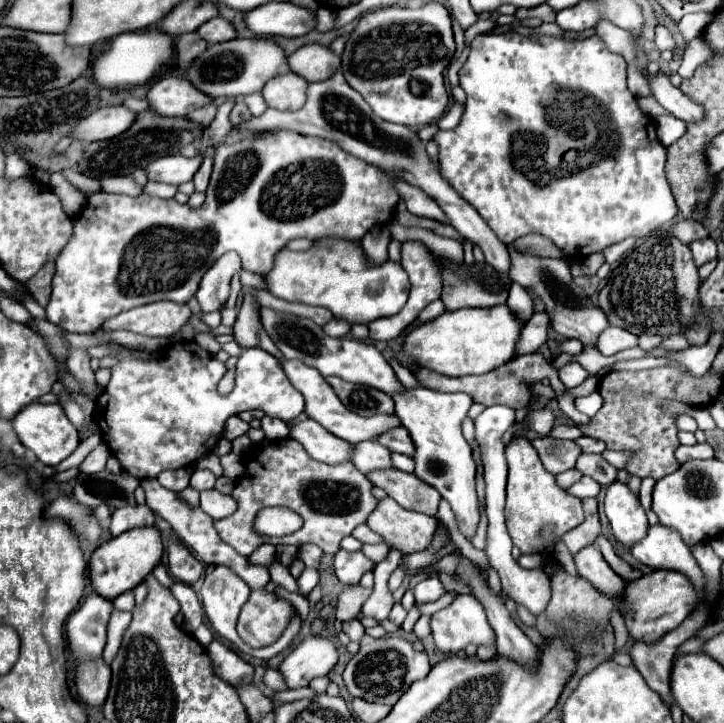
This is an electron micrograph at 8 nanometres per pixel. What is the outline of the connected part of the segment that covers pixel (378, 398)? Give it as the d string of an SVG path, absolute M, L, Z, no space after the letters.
M327 377L327 383L333 387L337 397L341 399L341 403L347 409L351 409L353 413L361 415L361 417L393 415L395 413L393 399L383 391L353 385L353 383L347 383L347 381L339 379L339 377Z

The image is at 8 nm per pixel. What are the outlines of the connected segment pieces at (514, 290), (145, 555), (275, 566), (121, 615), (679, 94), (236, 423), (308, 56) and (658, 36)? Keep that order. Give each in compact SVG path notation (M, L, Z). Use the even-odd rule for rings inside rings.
M513 283L511 285L507 307L511 311L515 311L515 319L519 319L521 323L525 323L533 315L533 299L527 293L525 287L519 287L519 283Z
M157 527L131 529L119 537L105 541L103 545L99 545L93 551L93 555L89 559L89 581L91 581L93 593L101 595L107 601L113 601L121 593L135 589L145 579L145 575L153 571L153 567L161 559L161 555L163 555L163 545L161 545Z
M275 558L272 562L269 571L272 581L281 585L289 592L300 594L297 580L291 576L289 569L285 567L278 558Z
M113 609L111 619L107 623L107 645L105 645L105 651L103 651L103 661L105 663L111 665L111 661L115 659L115 655L119 651L119 645L121 645L121 639L125 635L127 627L131 625L131 619L133 619L133 613Z
M649 77L649 85L653 89L653 97L677 119L685 123L699 123L705 117L705 109L691 97L687 97L679 87L673 87L667 77Z
M235 415L227 420L223 436L229 441L233 441L237 437L247 433L251 427L249 423L245 423L239 416Z
M305 45L287 57L289 69L301 75L307 83L329 79L341 65L341 59L323 45Z
M663 25L657 27L657 31L655 31L655 45L657 45L659 51L667 51L667 49L673 51L675 49L675 39L673 39L673 35L671 35L671 31L667 27L663 27Z

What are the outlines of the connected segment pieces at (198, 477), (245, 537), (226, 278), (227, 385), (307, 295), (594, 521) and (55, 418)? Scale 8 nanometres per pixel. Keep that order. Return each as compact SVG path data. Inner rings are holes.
M195 469L193 475L191 475L191 487L197 489L197 491L207 491L207 489L213 489L215 485L215 475L209 471L209 469Z
M291 437L273 441L271 447L267 449L253 447L243 457L243 463L247 467L247 473L241 481L237 481L231 493L237 499L239 509L231 517L215 521L215 527L221 539L241 555L251 555L263 543L271 543L271 545L293 543L297 547L301 543L315 543L323 549L323 553L337 553L341 539L351 535L351 531L357 525L365 523L371 511L379 503L371 493L373 483L367 479L367 475L357 471L353 463L335 465L335 467L323 465L311 459L305 447ZM263 507L291 509L303 519L303 527L293 535L279 537L279 539L261 537L253 529L253 523L255 523L255 515Z
M229 251L221 259L215 261L215 265L203 275L199 291L197 291L197 301L201 305L203 313L217 311L223 307L223 303L229 297L229 283L231 277L241 269L241 259L237 253Z
M231 357L226 361L227 372L218 384L218 392L222 395L229 394L234 388L236 363L237 357Z
M321 237L309 251L279 251L273 269L265 275L267 291L285 301L325 307L337 319L349 323L369 323L379 317L399 313L407 303L409 279L403 267L391 259L381 265L371 263L361 247L361 241L339 237ZM331 253L331 255L325 255Z
M583 499L583 509L585 509L585 521L561 537L561 541L567 545L571 553L577 553L579 549L591 545L595 537L601 533L599 515L597 515L597 499Z
M31 403L23 407L15 417L13 417L13 429L19 437L19 441L35 453L35 457L43 465L59 465L63 459L67 459L79 445L79 437L75 433L75 427L71 427L71 421L67 415L63 415L63 409L59 403L53 405L43 405L43 403Z

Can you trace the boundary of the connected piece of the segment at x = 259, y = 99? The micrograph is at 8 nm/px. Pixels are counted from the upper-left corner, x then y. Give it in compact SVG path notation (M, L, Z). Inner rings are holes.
M261 92L251 94L249 97L243 97L243 101L249 105L249 109L253 111L253 115L261 115L263 109L267 109L267 104L265 103Z

